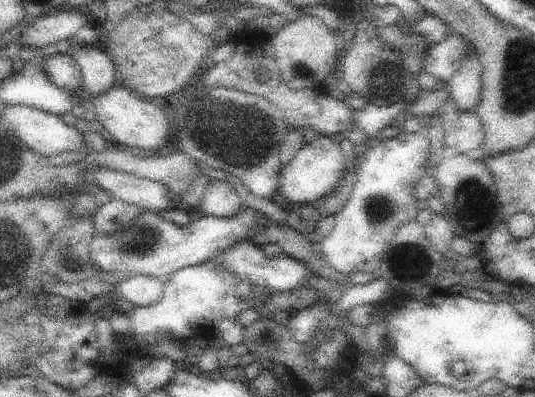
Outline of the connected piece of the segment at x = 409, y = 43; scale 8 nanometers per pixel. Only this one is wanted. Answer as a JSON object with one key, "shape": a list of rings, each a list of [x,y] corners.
{"shape":[[[388,23],[384,28],[379,28],[379,36],[392,46],[401,51],[401,56],[411,70],[411,74],[417,74],[423,68],[424,58],[431,44],[419,33],[413,33],[410,29],[402,29],[398,24]]]}

